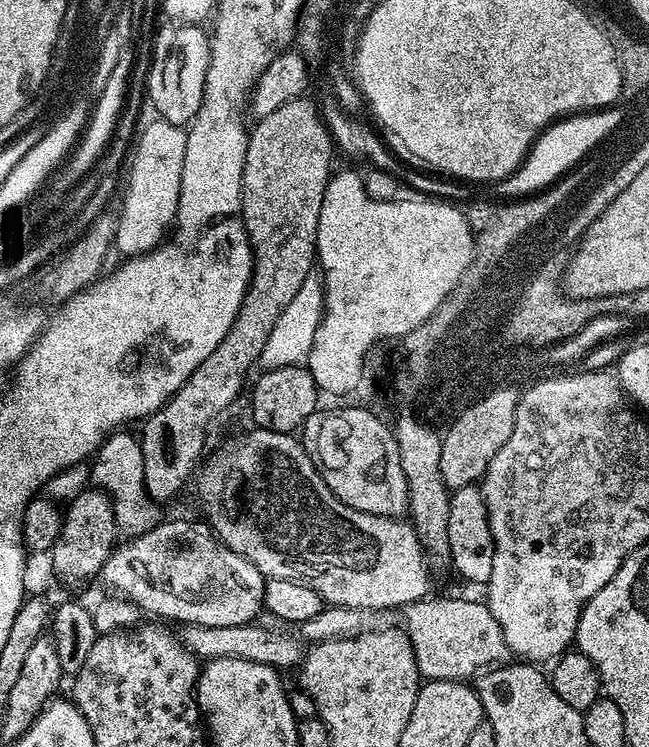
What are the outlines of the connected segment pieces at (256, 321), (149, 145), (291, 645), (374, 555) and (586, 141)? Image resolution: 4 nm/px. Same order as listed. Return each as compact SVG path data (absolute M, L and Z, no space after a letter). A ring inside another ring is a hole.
M294 99L278 106L273 113L257 119L254 123L256 125L251 125L248 133L240 191L240 216L244 219L244 229L252 247L252 280L248 284L238 318L230 334L222 338L218 350L214 350L214 354L210 354L210 358L206 358L206 362L202 362L202 366L198 366L194 374L190 374L188 381L153 416L143 421L144 433L139 433L138 439L145 458L145 488L156 502L170 499L175 492L183 490L187 480L189 483L193 479L205 455L203 452L204 443L208 440L208 427L239 398L244 383L246 388L249 383L248 371L252 364L254 368L259 361L262 346L266 346L266 338L270 338L270 330L274 330L274 322L278 322L282 310L290 306L290 301L294 299L294 294L298 294L302 282L306 282L306 278L313 275L317 267L318 214L322 214L324 191L334 175L334 145L321 116L321 109L306 99Z
M152 118L146 124L139 129L130 152L130 167L122 188L122 203L117 217L115 244L124 258L153 252L160 247L175 225L178 194L182 190L187 131L181 125L159 118Z
M260 622L243 624L242 626L202 626L189 624L183 629L182 639L185 648L193 656L207 662L215 656L233 656L246 658L246 662L262 662L277 670L295 669L303 661L306 651L305 641L299 635L288 632L271 632L263 628Z
M253 427L251 431L246 433L225 454L224 460L220 456L214 457L213 460L205 459L202 467L194 476L196 496L200 499L200 504L204 507L205 514L208 515L206 523L220 537L220 541L227 548L242 554L242 558L249 560L268 580L289 580L290 582L298 582L299 584L310 586L324 599L325 605L328 606L358 608L361 610L373 610L372 608L397 608L397 610L400 610L409 604L413 604L415 600L425 599L431 593L428 592L432 588L432 576L428 573L430 564L425 557L423 546L420 545L416 529L412 527L407 519L395 516L375 516L374 514L366 514L362 510L354 510L354 506L346 506L346 502L342 502L332 493L330 486L326 486L326 482L322 479L320 472L314 466L314 462L308 456L303 443L295 435L258 427Z
M612 106L586 113L575 113L549 125L532 144L527 158L519 168L500 182L501 187L508 188L509 197L522 198L554 184L576 165L579 165L592 148L596 147L623 122L624 114L619 108Z

